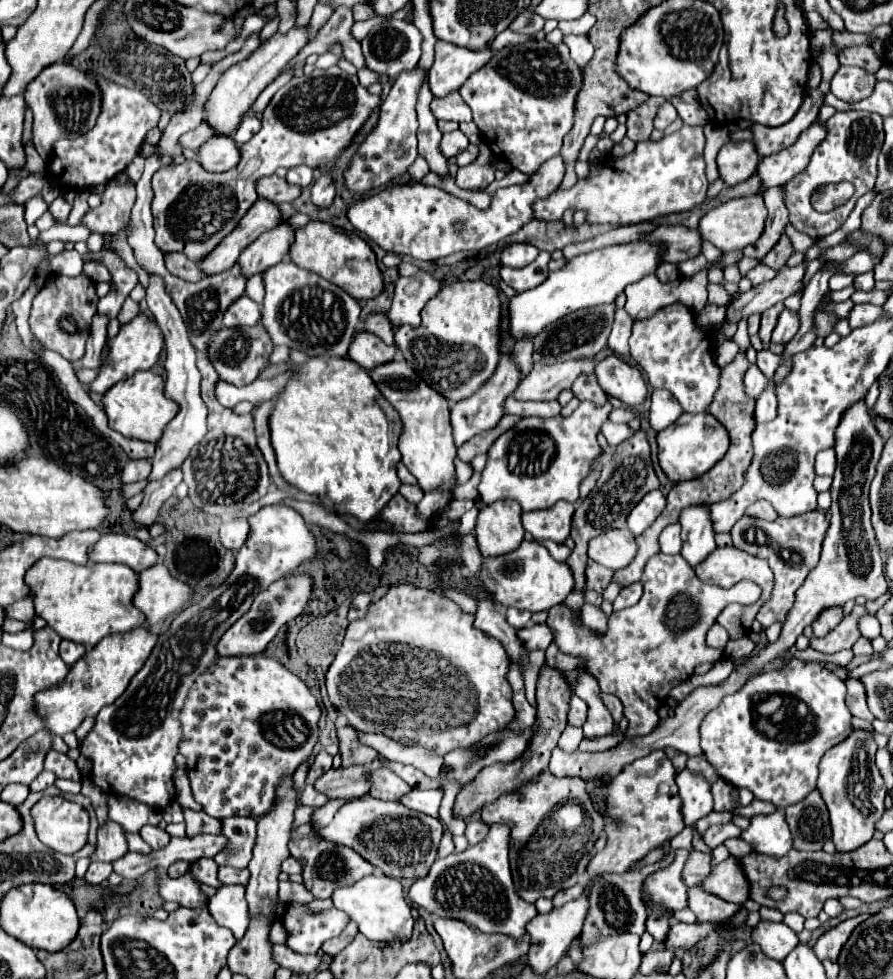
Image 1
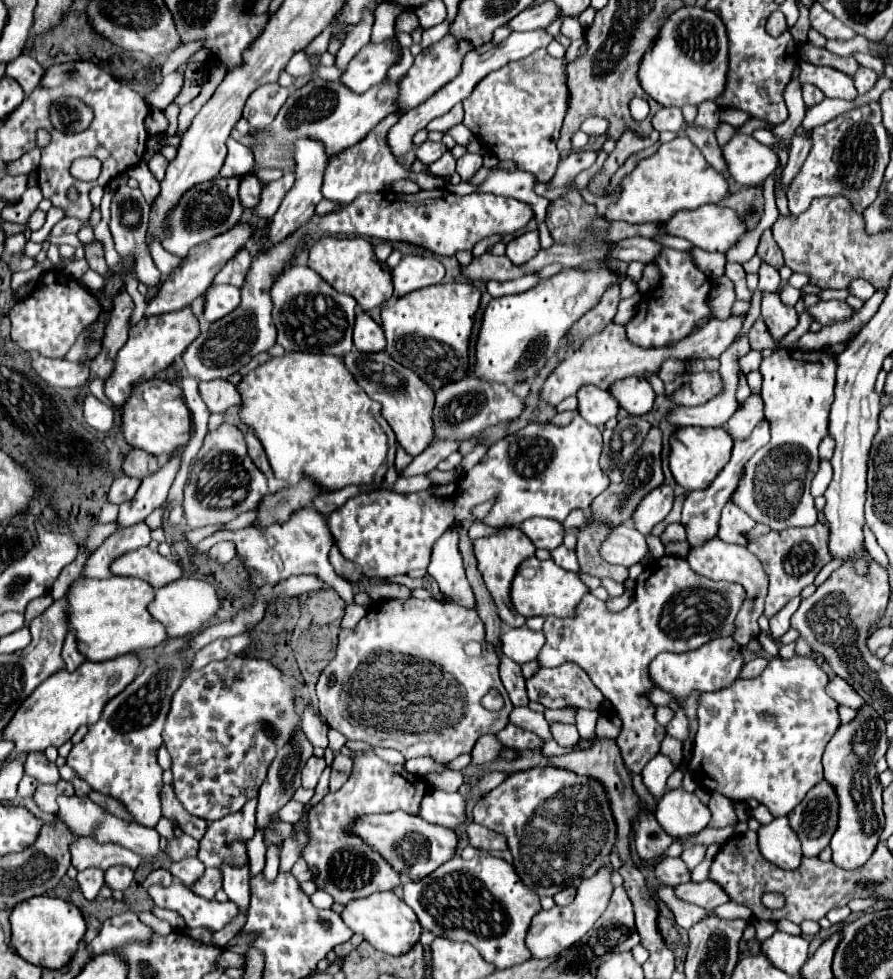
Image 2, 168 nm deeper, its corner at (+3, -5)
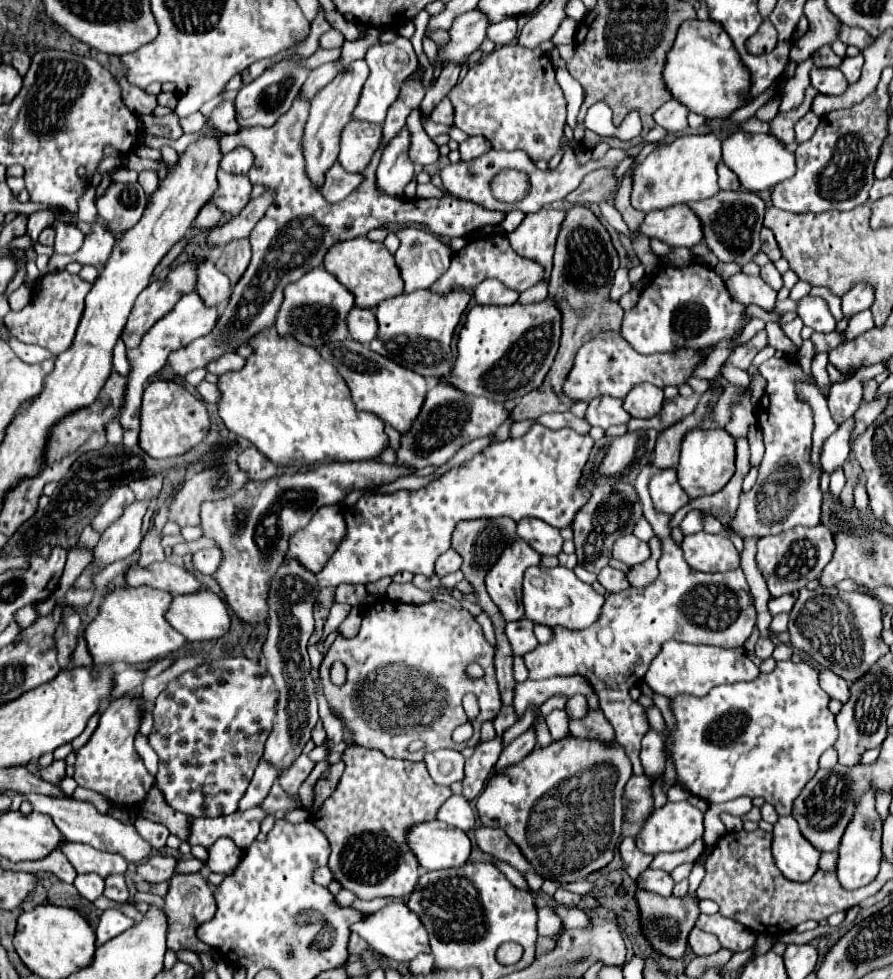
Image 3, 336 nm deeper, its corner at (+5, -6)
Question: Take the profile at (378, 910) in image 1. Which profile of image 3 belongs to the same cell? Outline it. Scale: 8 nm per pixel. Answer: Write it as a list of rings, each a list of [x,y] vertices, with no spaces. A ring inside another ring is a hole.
[[[392,902],[386,908],[374,912],[372,916],[368,916],[362,922],[356,922],[352,926],[352,932],[360,934],[372,950],[376,950],[382,956],[388,956],[396,962],[410,962],[414,960],[418,954],[428,954],[430,952],[430,944],[428,944],[428,932],[424,928],[424,924],[418,920],[416,914],[412,914],[408,910],[406,904],[402,902]]]

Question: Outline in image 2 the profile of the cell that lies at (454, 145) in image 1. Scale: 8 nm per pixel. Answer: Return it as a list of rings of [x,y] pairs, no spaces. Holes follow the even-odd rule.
[[[424,141],[418,149],[416,149],[416,157],[422,161],[422,163],[426,163],[426,165],[430,165],[430,163],[434,163],[436,159],[440,159],[444,153],[448,151],[448,147],[444,145],[444,143],[432,143],[432,141]]]

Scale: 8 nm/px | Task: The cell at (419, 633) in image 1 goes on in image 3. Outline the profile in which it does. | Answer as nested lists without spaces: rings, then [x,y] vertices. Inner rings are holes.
[[[378,598],[374,604],[368,606],[366,614],[362,616],[362,628],[360,628],[360,632],[358,632],[356,638],[350,638],[350,640],[348,640],[348,638],[344,638],[344,636],[338,636],[338,638],[334,640],[332,648],[328,650],[328,654],[326,654],[326,658],[324,658],[322,666],[320,666],[320,674],[322,674],[322,680],[324,680],[324,694],[326,694],[326,698],[328,698],[330,708],[336,708],[336,710],[342,712],[346,724],[348,724],[348,726],[352,728],[352,732],[354,732],[356,744],[360,744],[360,746],[364,746],[364,748],[380,750],[380,752],[382,752],[384,756],[388,756],[388,758],[422,760],[426,752],[434,752],[434,750],[440,750],[440,748],[452,748],[452,750],[462,750],[462,748],[466,748],[466,746],[472,746],[472,748],[474,748],[480,741],[480,726],[482,726],[482,722],[484,722],[484,720],[494,720],[496,714],[498,714],[500,708],[502,708],[500,692],[498,692],[498,684],[496,684],[496,672],[494,672],[494,648],[488,644],[488,640],[486,640],[484,634],[482,634],[482,626],[474,620],[474,616],[472,616],[468,610],[456,610],[456,608],[452,608],[452,606],[446,604],[446,602],[404,604],[404,602],[398,602],[398,600],[392,600],[392,598]],[[336,660],[340,660],[340,662],[346,666],[346,682],[340,684],[340,686],[336,686],[336,684],[330,682],[330,666],[332,666],[332,662],[336,662]],[[472,662],[476,662],[476,664],[480,664],[480,666],[484,668],[484,676],[482,676],[482,678],[468,678],[468,676],[466,676],[464,670],[466,670],[466,666],[472,664]],[[466,692],[476,694],[478,704],[480,704],[480,714],[478,714],[474,720],[468,720],[468,716],[464,714],[464,708],[462,708],[462,698],[464,698]],[[466,722],[472,724],[474,734],[472,734],[466,742],[460,742],[460,744],[458,744],[458,742],[452,740],[452,732],[454,732],[454,728],[458,728],[460,724],[466,724]],[[416,740],[424,742],[424,748],[422,748],[422,750],[416,750],[416,752],[410,752],[410,744],[416,742]]]

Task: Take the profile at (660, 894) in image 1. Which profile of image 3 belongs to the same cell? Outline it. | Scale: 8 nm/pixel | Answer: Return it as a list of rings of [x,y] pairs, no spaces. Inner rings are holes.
[[[632,776],[624,788],[624,800],[632,804],[632,816],[628,816],[628,804],[626,804],[626,820],[642,826],[644,820],[648,820],[652,812],[652,794],[650,794],[650,778],[648,776]]]

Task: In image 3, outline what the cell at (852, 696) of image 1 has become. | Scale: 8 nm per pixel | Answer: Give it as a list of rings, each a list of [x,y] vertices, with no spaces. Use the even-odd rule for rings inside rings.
[[[822,670],[820,672],[820,686],[830,698],[836,698],[840,702],[848,700],[848,688],[850,688],[848,682],[844,678],[836,676],[832,670]]]

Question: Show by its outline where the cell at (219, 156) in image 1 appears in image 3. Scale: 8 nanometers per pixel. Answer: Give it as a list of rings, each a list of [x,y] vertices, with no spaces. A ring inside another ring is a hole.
[[[234,148],[220,160],[220,168],[232,174],[248,174],[250,166],[252,166],[252,152],[248,152],[248,148]]]

